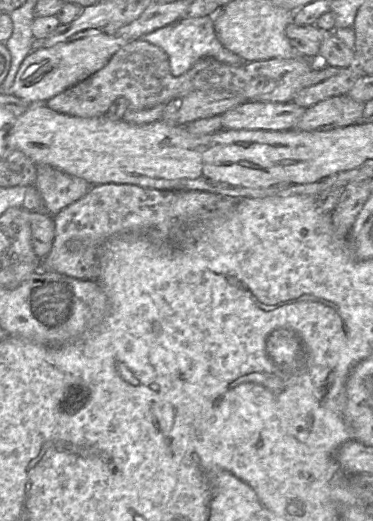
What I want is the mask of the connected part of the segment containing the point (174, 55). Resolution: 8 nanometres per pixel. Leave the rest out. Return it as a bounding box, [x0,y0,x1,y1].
[138,16,246,77]

